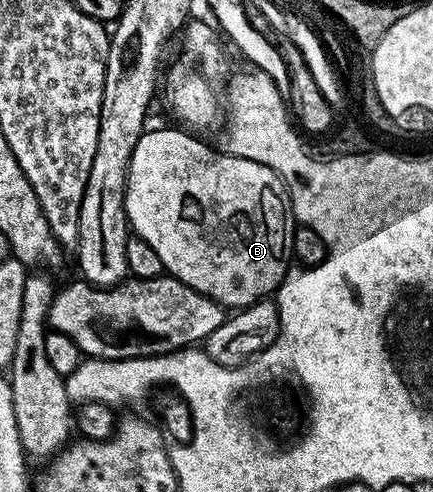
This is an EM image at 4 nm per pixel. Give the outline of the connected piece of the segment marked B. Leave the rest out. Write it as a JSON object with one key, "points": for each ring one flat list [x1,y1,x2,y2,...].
{"points":[[150,128,140,136,140,140,136,140,136,148,132,152,132,160,126,177,126,220,129,229,143,242,148,243,152,252,156,252,156,256,160,256,162,269,167,275,179,278,184,284,196,288,201,294,206,294,212,300,219,302,223,308,241,308,251,306,254,302,263,301,277,291,286,271,292,266,290,249,296,222,290,208,290,194,278,173,272,168,268,168,256,160,238,158,235,154,225,153,221,149,213,150,212,147,202,143,205,141,201,137,195,136,185,129,177,129,153,130]]}

